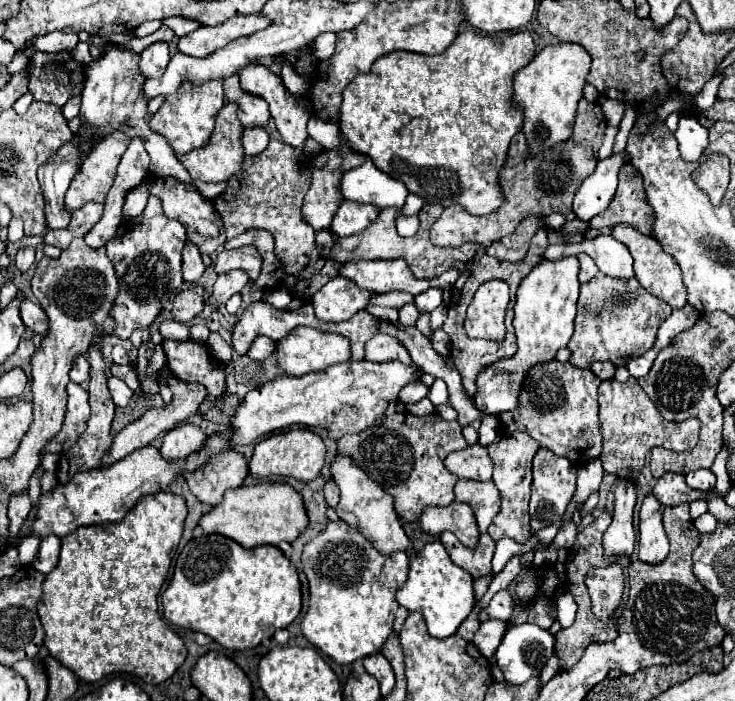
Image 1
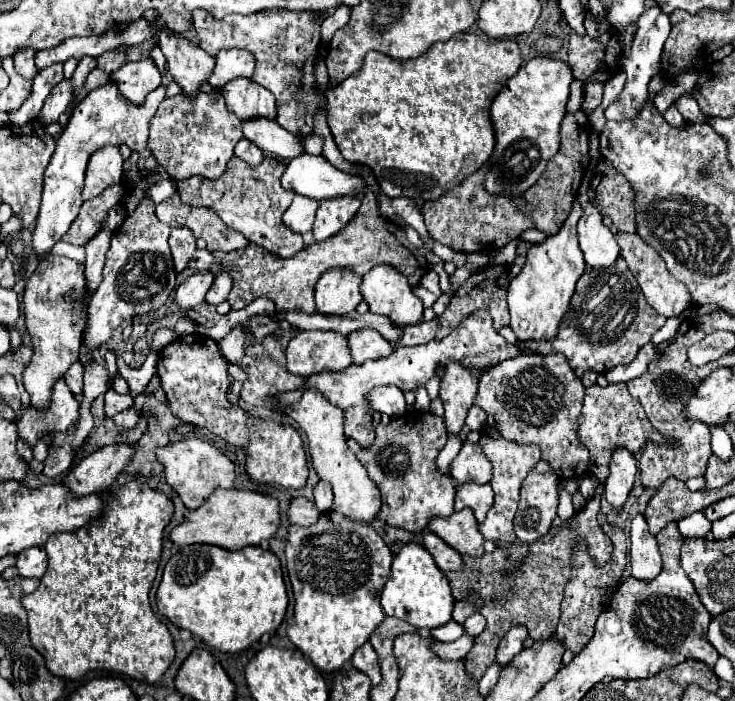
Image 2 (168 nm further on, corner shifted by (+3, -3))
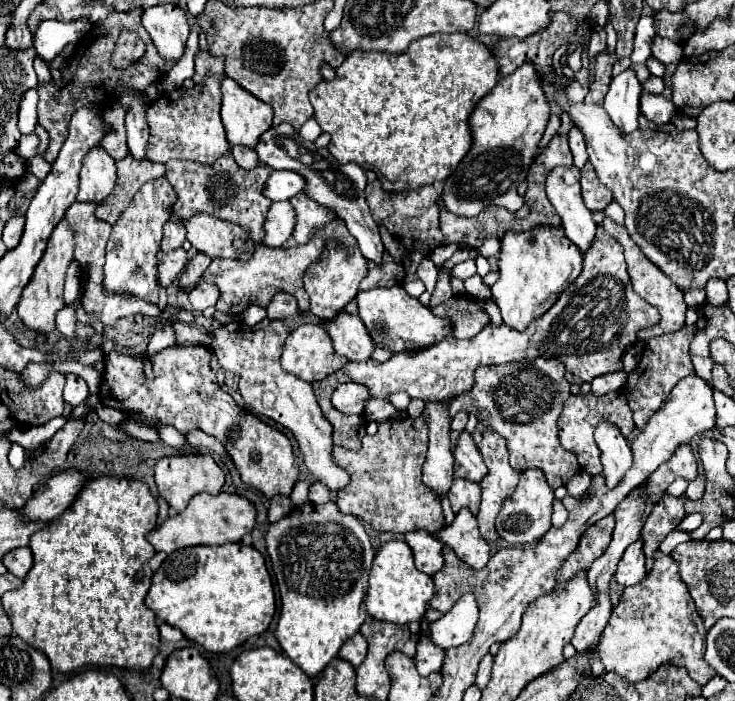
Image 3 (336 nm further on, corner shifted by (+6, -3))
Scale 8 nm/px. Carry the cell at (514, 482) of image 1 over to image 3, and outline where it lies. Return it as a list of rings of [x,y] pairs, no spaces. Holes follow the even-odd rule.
[[[477,424],[475,432],[473,432],[473,440],[489,468],[489,474],[481,480],[481,488],[483,488],[483,500],[481,500],[481,510],[477,514],[477,522],[479,522],[479,530],[481,530],[481,536],[485,536],[487,542],[495,542],[499,540],[499,534],[495,530],[495,518],[497,514],[501,512],[503,508],[503,502],[515,492],[517,484],[519,484],[519,478],[521,478],[521,470],[513,470],[509,466],[509,454],[507,454],[507,446],[505,446],[505,440],[503,436],[499,436],[497,432],[493,432],[491,428],[487,428],[485,424]]]

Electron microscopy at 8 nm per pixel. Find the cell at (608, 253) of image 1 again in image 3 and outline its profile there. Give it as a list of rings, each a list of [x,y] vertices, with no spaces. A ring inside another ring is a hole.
[[[557,166],[547,176],[547,198],[563,220],[565,236],[581,252],[587,252],[595,240],[597,222],[593,220],[593,212],[583,204],[579,178],[581,172],[575,166]]]

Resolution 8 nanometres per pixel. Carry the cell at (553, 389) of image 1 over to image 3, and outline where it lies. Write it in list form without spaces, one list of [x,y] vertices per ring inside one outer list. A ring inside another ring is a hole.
[[[537,358],[533,362],[507,362],[499,366],[479,366],[471,390],[449,402],[451,416],[465,410],[479,422],[499,432],[509,448],[509,462],[515,470],[543,470],[551,488],[565,486],[581,466],[577,458],[559,442],[557,420],[563,404],[571,396],[571,384],[565,378],[565,366],[557,358]]]

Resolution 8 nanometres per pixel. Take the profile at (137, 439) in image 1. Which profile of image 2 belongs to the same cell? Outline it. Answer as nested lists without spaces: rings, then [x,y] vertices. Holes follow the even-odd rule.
[[[128,444],[104,446],[80,460],[72,470],[68,468],[62,478],[62,484],[78,498],[104,492],[116,482],[122,468],[130,462],[132,454],[134,446]]]

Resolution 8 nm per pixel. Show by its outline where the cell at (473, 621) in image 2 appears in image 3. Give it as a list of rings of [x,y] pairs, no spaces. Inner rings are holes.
[[[465,594],[441,620],[431,622],[429,638],[441,648],[465,644],[473,636],[477,620],[479,620],[477,602],[471,594]]]

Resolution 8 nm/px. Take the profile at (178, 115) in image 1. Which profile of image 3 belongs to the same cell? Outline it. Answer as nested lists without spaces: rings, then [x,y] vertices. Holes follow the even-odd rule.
[[[161,4],[143,12],[143,26],[165,60],[177,62],[189,38],[187,14],[175,4]]]

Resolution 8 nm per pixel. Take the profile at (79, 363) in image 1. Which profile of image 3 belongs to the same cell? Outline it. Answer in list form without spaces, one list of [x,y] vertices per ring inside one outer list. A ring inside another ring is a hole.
[[[65,374],[67,382],[65,382],[65,390],[63,390],[63,398],[67,404],[71,406],[79,406],[81,402],[85,402],[85,398],[89,396],[87,390],[87,382],[75,374]]]

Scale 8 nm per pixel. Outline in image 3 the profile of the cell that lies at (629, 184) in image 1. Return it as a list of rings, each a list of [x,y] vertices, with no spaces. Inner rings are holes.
[[[587,162],[585,168],[581,170],[581,188],[583,188],[585,206],[593,212],[605,210],[613,202],[613,192],[609,192],[609,188],[605,188],[605,184],[601,184],[591,162]]]

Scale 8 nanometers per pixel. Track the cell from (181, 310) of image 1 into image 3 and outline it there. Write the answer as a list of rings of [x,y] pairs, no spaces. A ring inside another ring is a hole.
[[[195,254],[195,256],[189,260],[189,264],[185,266],[185,272],[183,272],[181,278],[179,278],[179,290],[185,292],[185,294],[189,294],[189,292],[199,284],[199,280],[201,280],[203,272],[209,268],[209,264],[211,264],[211,258],[209,258],[209,256],[205,256],[205,254]]]

